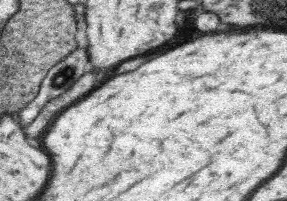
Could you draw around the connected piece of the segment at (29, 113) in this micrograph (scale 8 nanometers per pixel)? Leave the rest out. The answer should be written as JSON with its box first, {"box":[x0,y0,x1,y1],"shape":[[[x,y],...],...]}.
{"box":[17,46,92,128],"shape":[[[75,46],[73,53],[47,72],[34,100],[17,114],[23,128],[37,118],[45,104],[67,92],[85,72],[92,70],[88,55],[86,48]]]}

